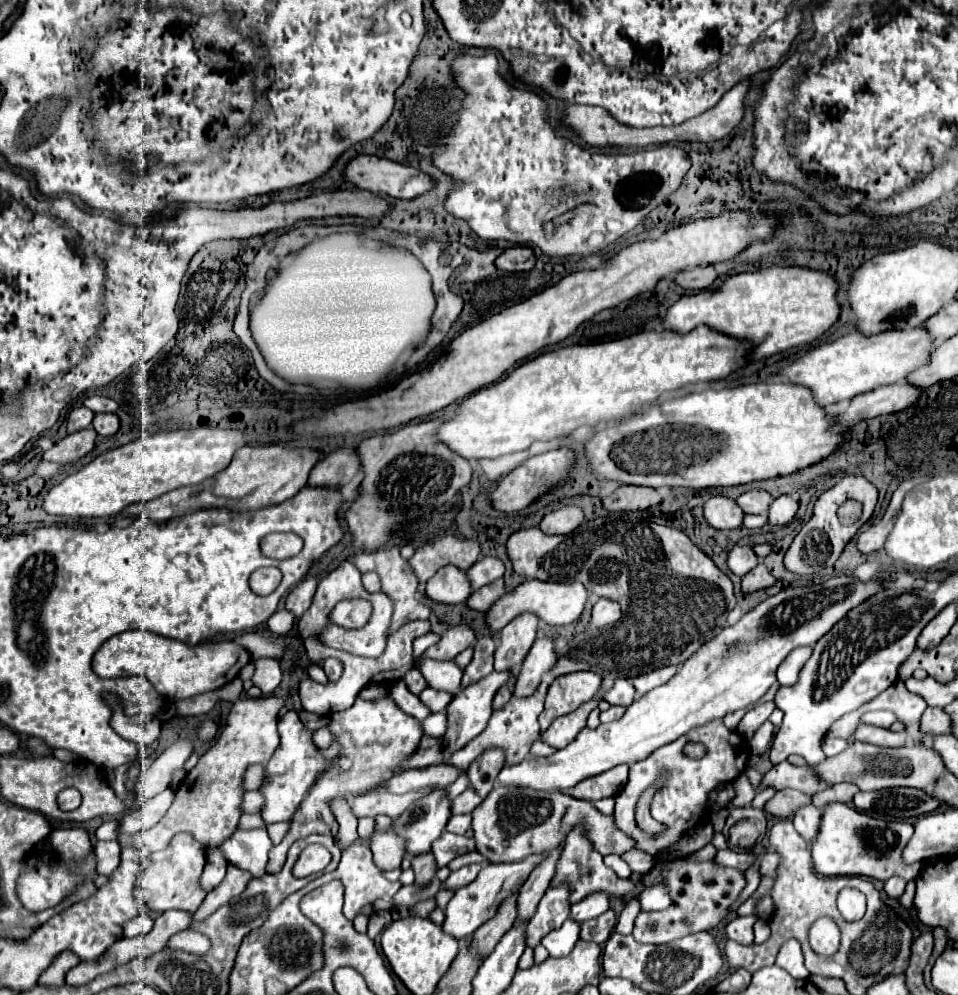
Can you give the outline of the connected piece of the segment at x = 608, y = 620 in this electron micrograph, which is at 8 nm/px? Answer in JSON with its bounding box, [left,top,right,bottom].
[591,599,621,627]

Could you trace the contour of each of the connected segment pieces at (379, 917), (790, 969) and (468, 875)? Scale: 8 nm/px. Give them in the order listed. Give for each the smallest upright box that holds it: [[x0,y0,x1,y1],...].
[[367,911,391,939],[775,939,809,979],[445,865,481,889]]

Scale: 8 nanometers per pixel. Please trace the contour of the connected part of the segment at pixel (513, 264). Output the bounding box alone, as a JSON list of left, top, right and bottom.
[497,247,537,271]

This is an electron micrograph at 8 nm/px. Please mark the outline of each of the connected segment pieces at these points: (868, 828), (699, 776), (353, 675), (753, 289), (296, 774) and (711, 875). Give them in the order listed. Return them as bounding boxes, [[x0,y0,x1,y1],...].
[[811,803,921,881],[615,721,749,855],[299,621,431,715],[665,267,841,359],[259,711,331,825],[633,859,745,943]]

